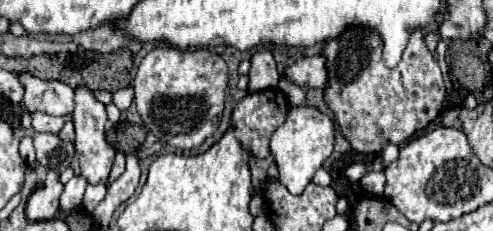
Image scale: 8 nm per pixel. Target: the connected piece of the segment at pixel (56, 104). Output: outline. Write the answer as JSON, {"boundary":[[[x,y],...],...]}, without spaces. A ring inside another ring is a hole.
{"boundary":[[[20,75],[20,81],[26,89],[24,105],[28,107],[28,113],[21,118],[24,129],[29,128],[32,121],[30,113],[34,111],[44,111],[48,115],[70,115],[74,111],[72,87],[56,81],[42,81],[32,75]]]}

